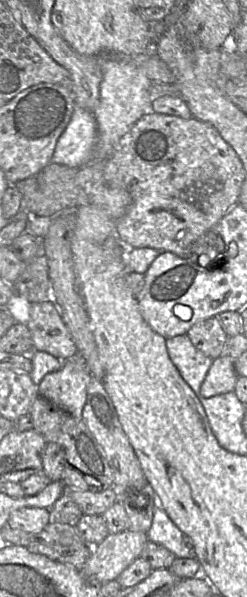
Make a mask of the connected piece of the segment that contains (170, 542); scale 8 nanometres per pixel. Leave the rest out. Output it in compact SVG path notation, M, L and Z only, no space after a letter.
M158 505L154 509L153 519L146 532L148 541L160 544L178 558L195 557L182 541L183 532L173 523L163 508Z

